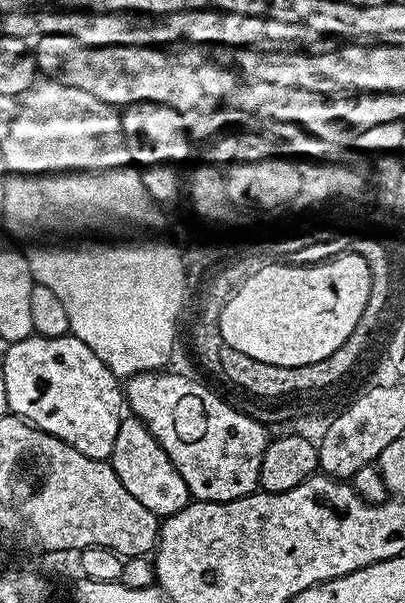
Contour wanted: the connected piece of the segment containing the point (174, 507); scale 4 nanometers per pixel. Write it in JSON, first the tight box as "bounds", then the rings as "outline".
{"bounds":[110,417,190,517],"outline":[[[135,417],[121,418],[118,425],[118,437],[114,437],[114,449],[110,460],[114,473],[122,485],[146,509],[150,509],[157,517],[167,517],[178,513],[190,502],[190,496],[186,489],[186,483],[160,445],[154,441],[148,427],[140,419]]]}

